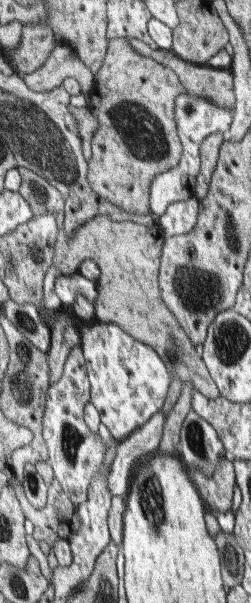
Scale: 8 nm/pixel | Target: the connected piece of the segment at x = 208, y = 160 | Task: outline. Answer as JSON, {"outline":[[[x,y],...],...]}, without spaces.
{"outline":[[[217,132],[207,136],[201,142],[199,148],[199,159],[201,159],[201,167],[197,174],[197,182],[195,182],[194,197],[203,198],[207,194],[209,182],[211,182],[212,170],[214,163],[219,159],[219,150],[224,142],[225,133]]]}

